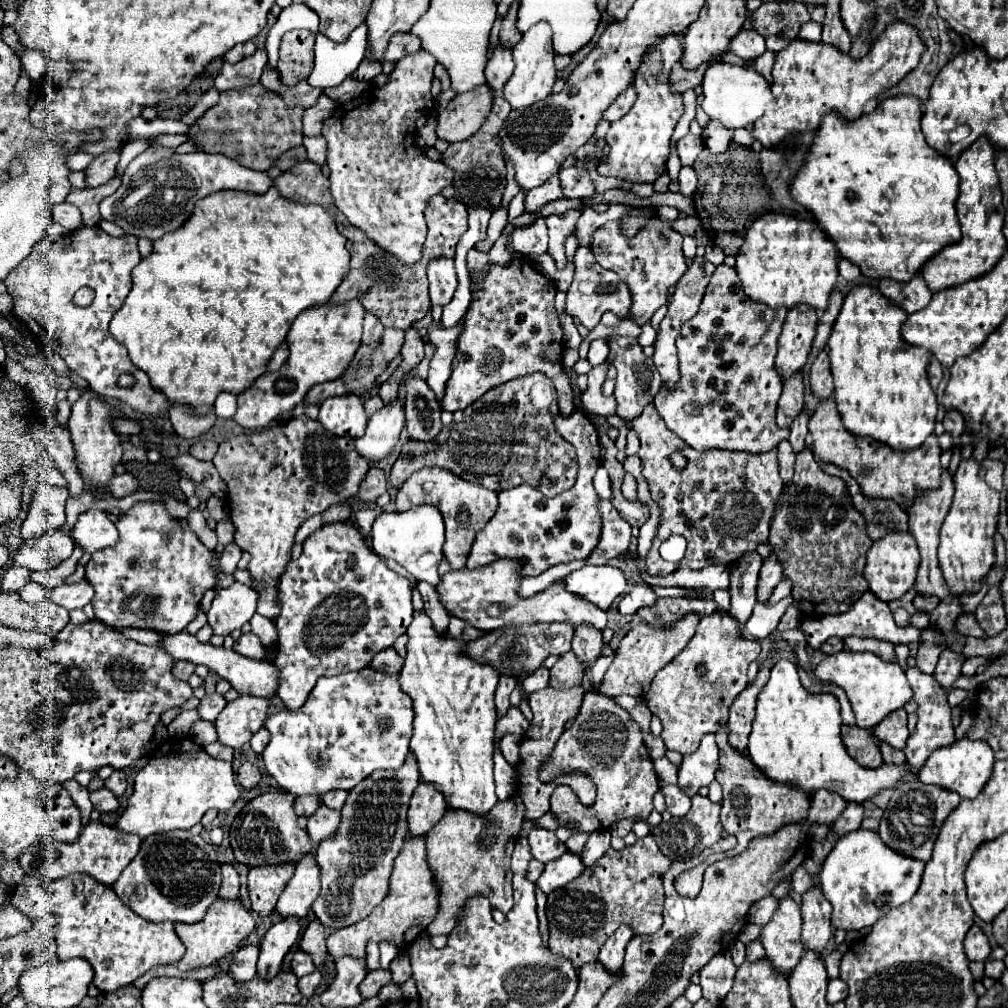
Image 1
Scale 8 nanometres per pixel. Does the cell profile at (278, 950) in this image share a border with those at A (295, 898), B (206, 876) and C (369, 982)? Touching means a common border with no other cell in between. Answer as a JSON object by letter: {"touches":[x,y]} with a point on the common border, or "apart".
{"A":{"touches":[290,915]},"B":"apart","C":"apart"}

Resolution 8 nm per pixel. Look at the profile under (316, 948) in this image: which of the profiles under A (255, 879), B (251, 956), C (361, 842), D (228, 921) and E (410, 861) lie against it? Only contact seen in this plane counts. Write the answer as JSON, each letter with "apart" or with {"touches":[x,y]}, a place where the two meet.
{"A":"apart","B":"apart","C":{"touches":[321,923]},"D":"apart","E":{"touches":[325,942]}}

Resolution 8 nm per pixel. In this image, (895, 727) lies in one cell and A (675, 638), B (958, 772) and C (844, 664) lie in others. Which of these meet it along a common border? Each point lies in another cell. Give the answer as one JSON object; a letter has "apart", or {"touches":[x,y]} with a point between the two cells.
{"A":"apart","B":"apart","C":{"touches":[887,714]}}

